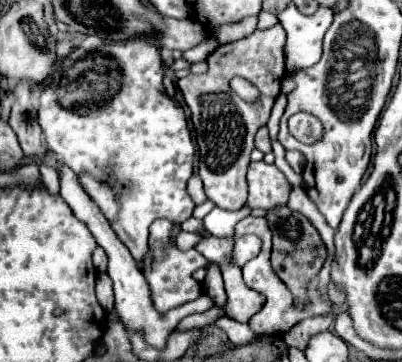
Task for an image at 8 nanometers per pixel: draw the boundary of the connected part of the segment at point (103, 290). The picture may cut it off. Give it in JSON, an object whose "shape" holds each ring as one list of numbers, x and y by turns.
{"shape":[[100,274,96,280,96,298,102,304,106,312,114,310,114,292,112,292,112,280,106,274]]}

